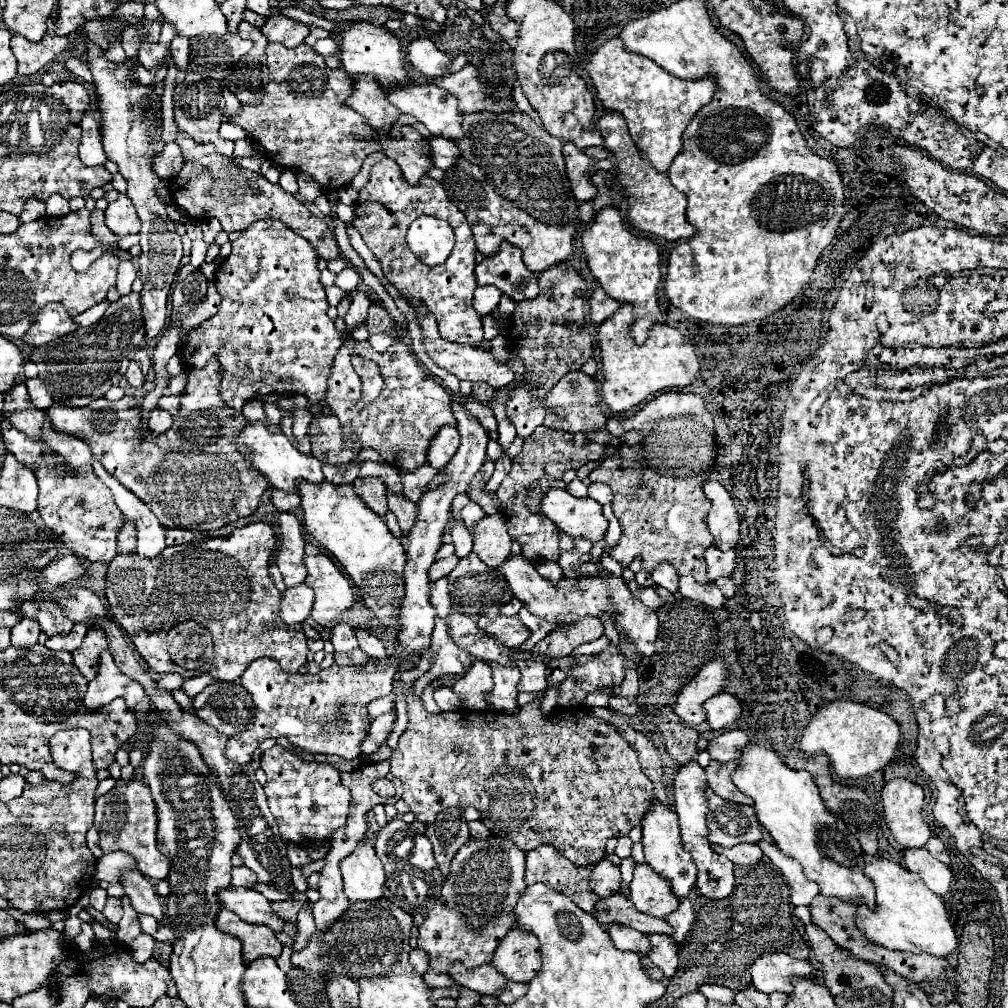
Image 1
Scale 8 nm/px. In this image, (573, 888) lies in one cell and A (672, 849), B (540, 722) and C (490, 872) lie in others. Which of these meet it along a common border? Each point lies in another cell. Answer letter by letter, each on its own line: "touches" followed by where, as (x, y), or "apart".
A: apart
B: touches (560, 854)
C: touches (524, 869)

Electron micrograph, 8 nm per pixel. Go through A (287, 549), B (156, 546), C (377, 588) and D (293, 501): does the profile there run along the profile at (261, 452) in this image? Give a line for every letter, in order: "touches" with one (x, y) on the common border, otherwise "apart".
A: apart
B: apart
C: touches (306, 481)
D: touches (285, 491)

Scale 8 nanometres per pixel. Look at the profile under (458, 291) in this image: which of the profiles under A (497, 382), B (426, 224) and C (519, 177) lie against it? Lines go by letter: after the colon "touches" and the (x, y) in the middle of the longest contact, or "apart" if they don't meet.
A: touches (441, 335)
B: touches (416, 254)
C: touches (461, 212)

